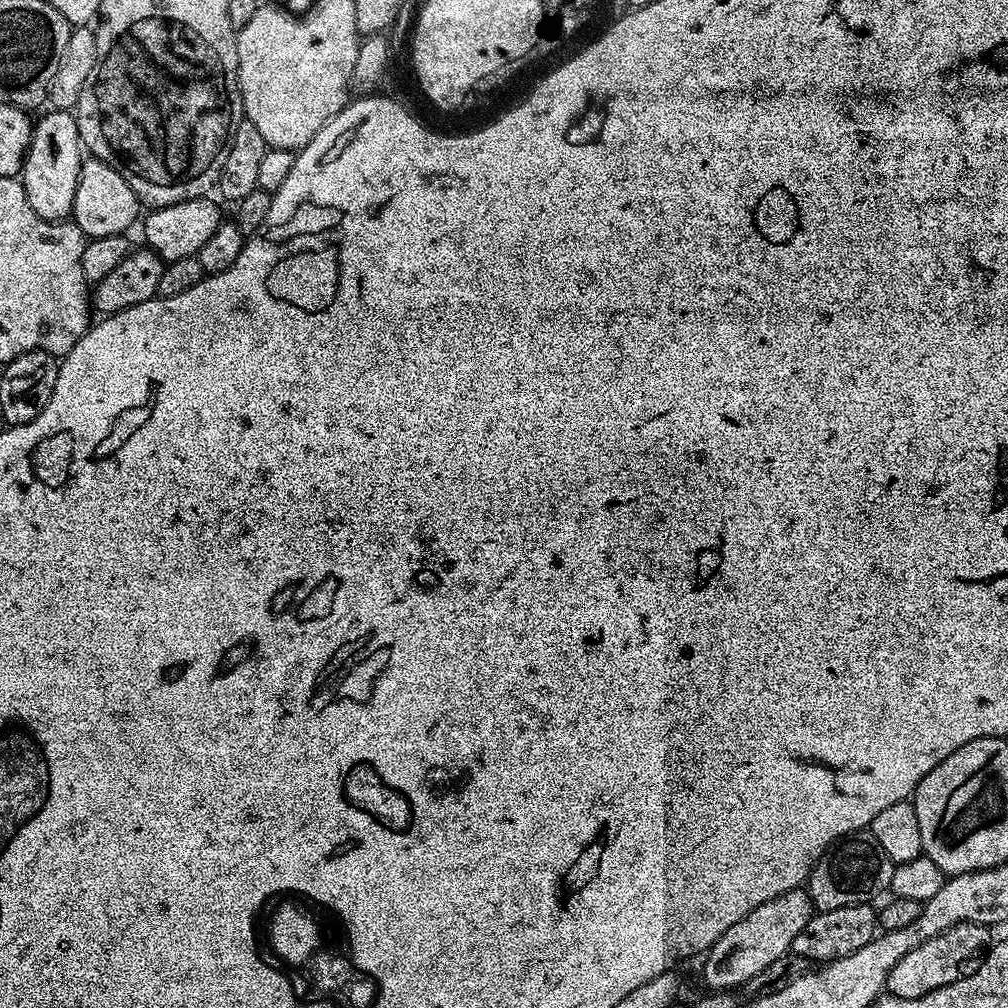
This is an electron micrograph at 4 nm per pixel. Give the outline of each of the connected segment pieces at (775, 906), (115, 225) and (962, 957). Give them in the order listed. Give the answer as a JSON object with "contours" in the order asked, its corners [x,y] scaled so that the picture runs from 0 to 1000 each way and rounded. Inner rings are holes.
{"contours":[[[[797,880],[780,883],[764,895],[756,895],[748,903],[744,903],[720,927],[712,930],[702,941],[698,952],[698,972],[706,982],[730,982],[741,977],[748,966],[760,962],[764,954],[772,954],[772,950],[783,947],[788,931],[796,924],[796,919],[804,915],[808,908],[806,893]]],[[[87,157],[80,162],[77,173],[77,188],[73,188],[73,204],[70,217],[79,225],[84,235],[105,236],[109,232],[124,233],[127,225],[140,213],[139,197],[133,192],[131,186],[105,161]]],[[[947,917],[945,921],[915,935],[913,938],[899,945],[883,962],[880,983],[891,990],[915,990],[915,986],[923,986],[951,972],[954,967],[952,956],[958,955],[976,936],[981,936],[980,925],[981,922],[974,917]]]]}

